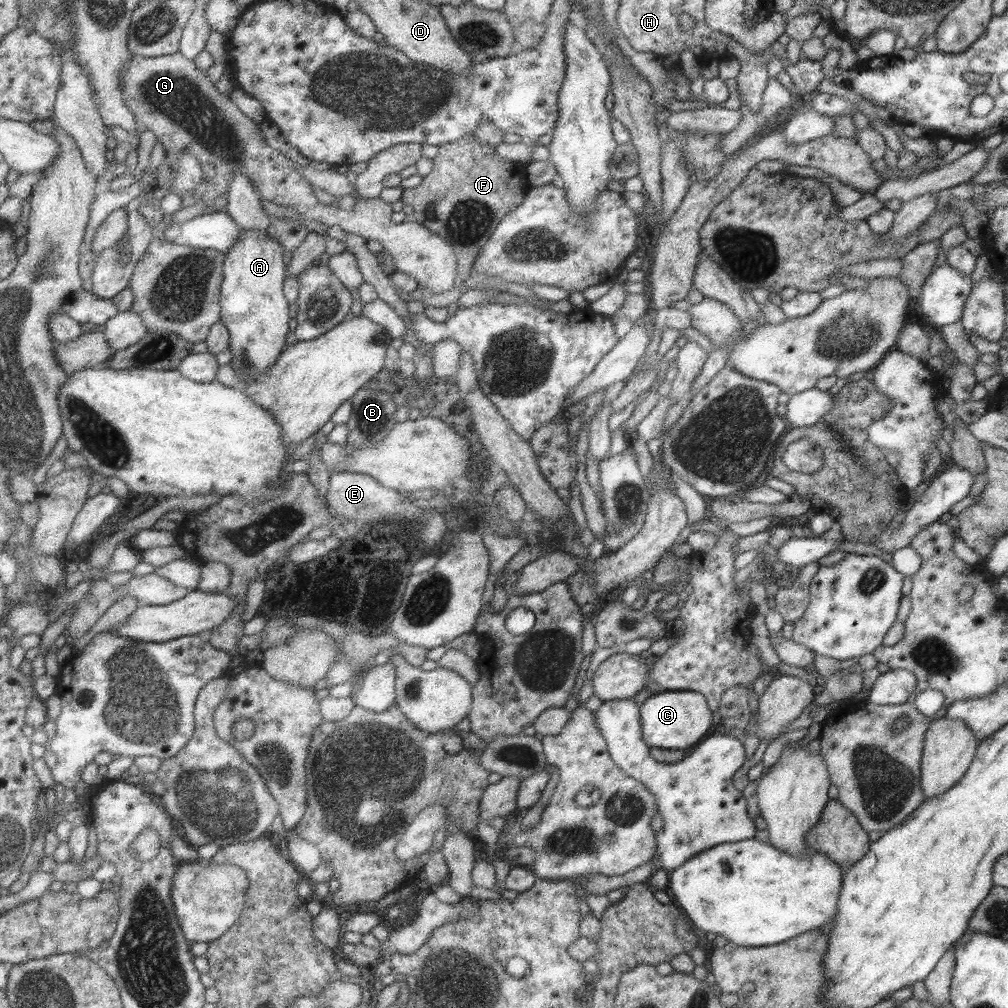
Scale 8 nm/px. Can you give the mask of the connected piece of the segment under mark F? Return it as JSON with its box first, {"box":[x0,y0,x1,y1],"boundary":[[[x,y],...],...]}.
{"box":[400,133,529,288],"boundary":[[[471,133],[453,142],[437,145],[437,154],[430,158],[432,169],[414,188],[403,190],[400,201],[412,206],[411,220],[436,233],[452,247],[457,257],[457,274],[453,288],[464,288],[465,279],[473,269],[473,262],[481,246],[490,239],[497,224],[519,206],[529,187],[521,182],[525,164],[502,159],[494,147],[482,145]]]}

